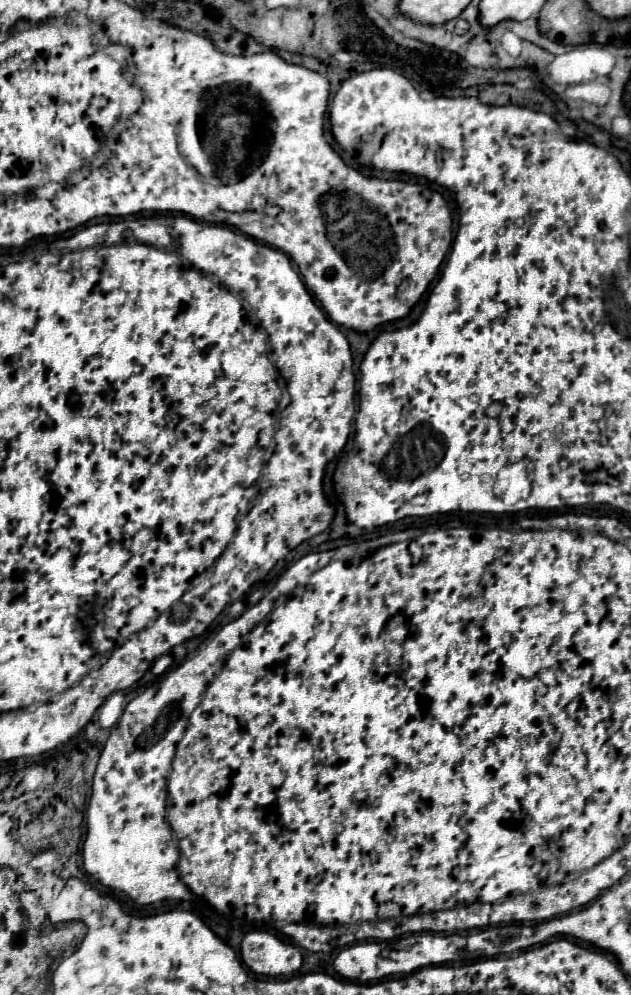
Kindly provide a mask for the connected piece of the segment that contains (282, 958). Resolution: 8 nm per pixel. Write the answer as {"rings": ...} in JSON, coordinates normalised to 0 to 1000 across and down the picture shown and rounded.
{"rings":[[[401,935],[388,939],[382,947],[382,966],[404,979],[463,983],[480,969],[480,960],[474,952],[469,951],[468,958],[468,951],[448,950],[448,946],[437,940]]]}

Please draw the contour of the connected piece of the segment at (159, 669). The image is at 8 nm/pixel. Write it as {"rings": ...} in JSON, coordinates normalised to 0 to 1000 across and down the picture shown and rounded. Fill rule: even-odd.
{"rings":[[[258,658],[246,663],[239,675],[247,679],[255,679],[271,670],[273,666],[274,661],[271,658]]]}

